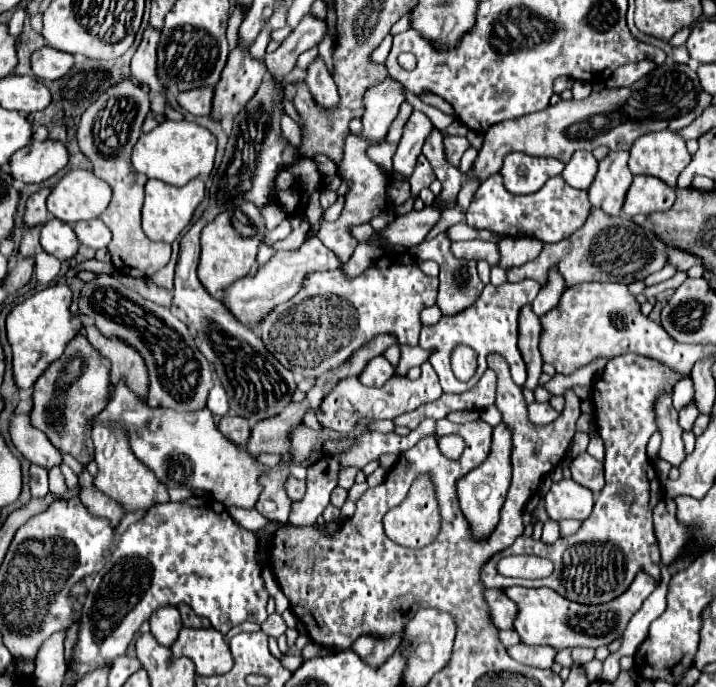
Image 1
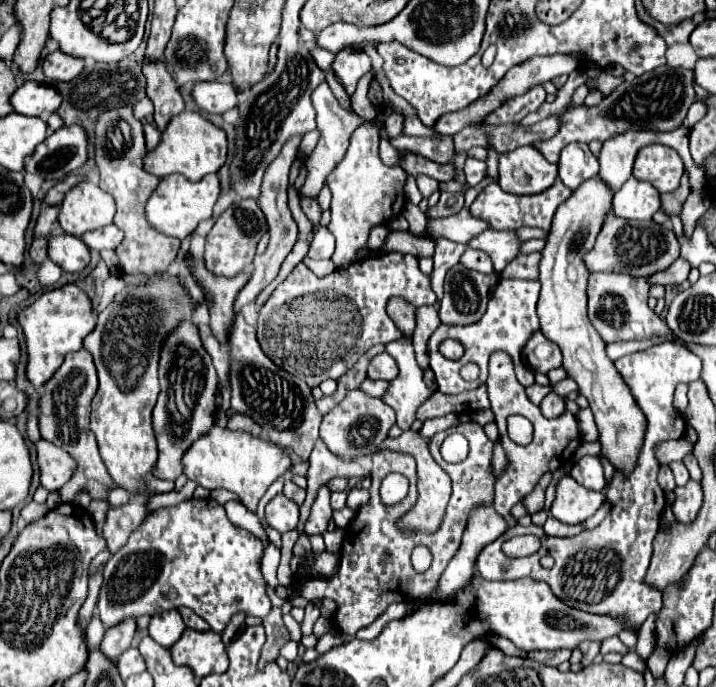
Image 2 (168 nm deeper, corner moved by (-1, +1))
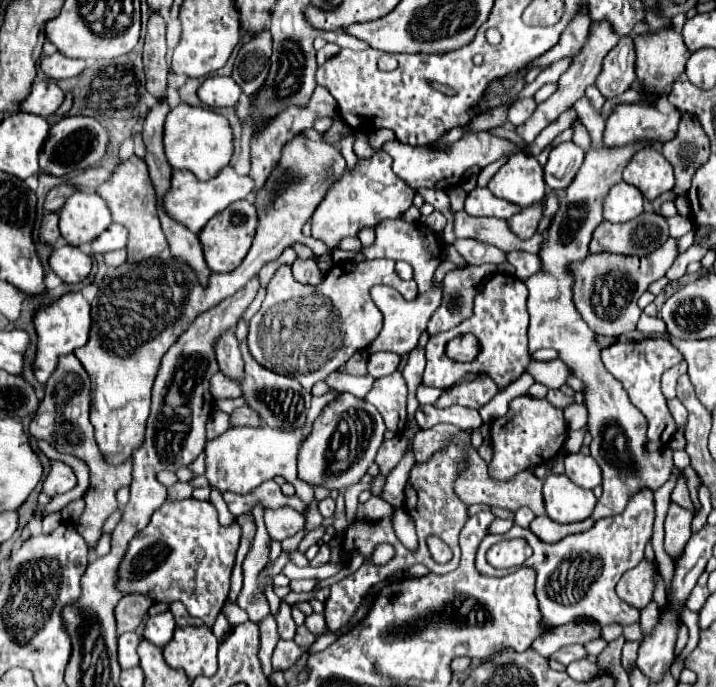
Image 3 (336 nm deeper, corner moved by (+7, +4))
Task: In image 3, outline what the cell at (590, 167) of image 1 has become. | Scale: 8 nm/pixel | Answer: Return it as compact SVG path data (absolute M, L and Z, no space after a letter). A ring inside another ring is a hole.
M575 142L555 146L545 164L545 182L553 190L565 190L581 168L585 152Z

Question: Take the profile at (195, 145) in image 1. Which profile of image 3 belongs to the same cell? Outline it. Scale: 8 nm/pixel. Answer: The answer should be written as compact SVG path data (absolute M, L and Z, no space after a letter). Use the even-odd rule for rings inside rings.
M179 104L167 114L163 148L167 162L173 168L183 168L193 172L199 180L209 180L229 164L233 154L233 132L221 114L189 104Z

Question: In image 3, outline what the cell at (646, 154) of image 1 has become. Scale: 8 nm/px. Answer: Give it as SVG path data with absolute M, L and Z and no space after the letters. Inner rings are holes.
M653 146L635 152L623 172L623 180L637 186L645 200L655 200L675 184L669 160Z

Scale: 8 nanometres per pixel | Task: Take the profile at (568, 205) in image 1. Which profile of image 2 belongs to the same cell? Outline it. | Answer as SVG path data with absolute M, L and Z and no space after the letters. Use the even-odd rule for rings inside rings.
M559 179L555 181L555 185L551 189L537 193L537 195L511 195L511 193L505 193L497 183L491 183L477 195L477 199L471 203L469 209L475 217L485 219L497 231L519 229L519 227L539 227L543 231L549 231L551 219L553 219L557 207L565 199L569 199L569 195L571 195L571 189L567 189Z

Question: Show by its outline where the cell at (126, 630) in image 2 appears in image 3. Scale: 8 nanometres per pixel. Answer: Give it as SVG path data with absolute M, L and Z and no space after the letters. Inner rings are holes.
M125 596L119 600L115 606L115 618L117 618L117 634L125 634L135 630L141 620L145 618L149 606L153 602L149 598L139 598L139 596Z

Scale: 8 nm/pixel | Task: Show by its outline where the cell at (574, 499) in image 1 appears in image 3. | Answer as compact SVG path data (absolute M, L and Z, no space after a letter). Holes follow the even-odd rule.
M549 474L543 484L543 500L547 516L559 524L579 522L591 516L595 494L573 484L565 474Z

